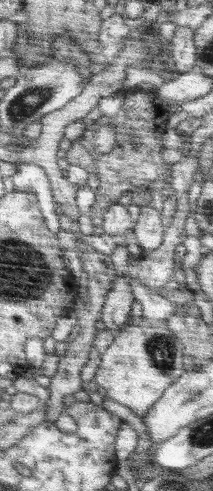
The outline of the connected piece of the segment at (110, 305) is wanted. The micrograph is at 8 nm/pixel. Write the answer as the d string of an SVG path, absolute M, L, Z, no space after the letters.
M125 273L123 278L114 279L112 290L106 293L106 300L102 307L100 326L114 334L123 329L130 322L131 304L134 295L130 288L130 277Z

